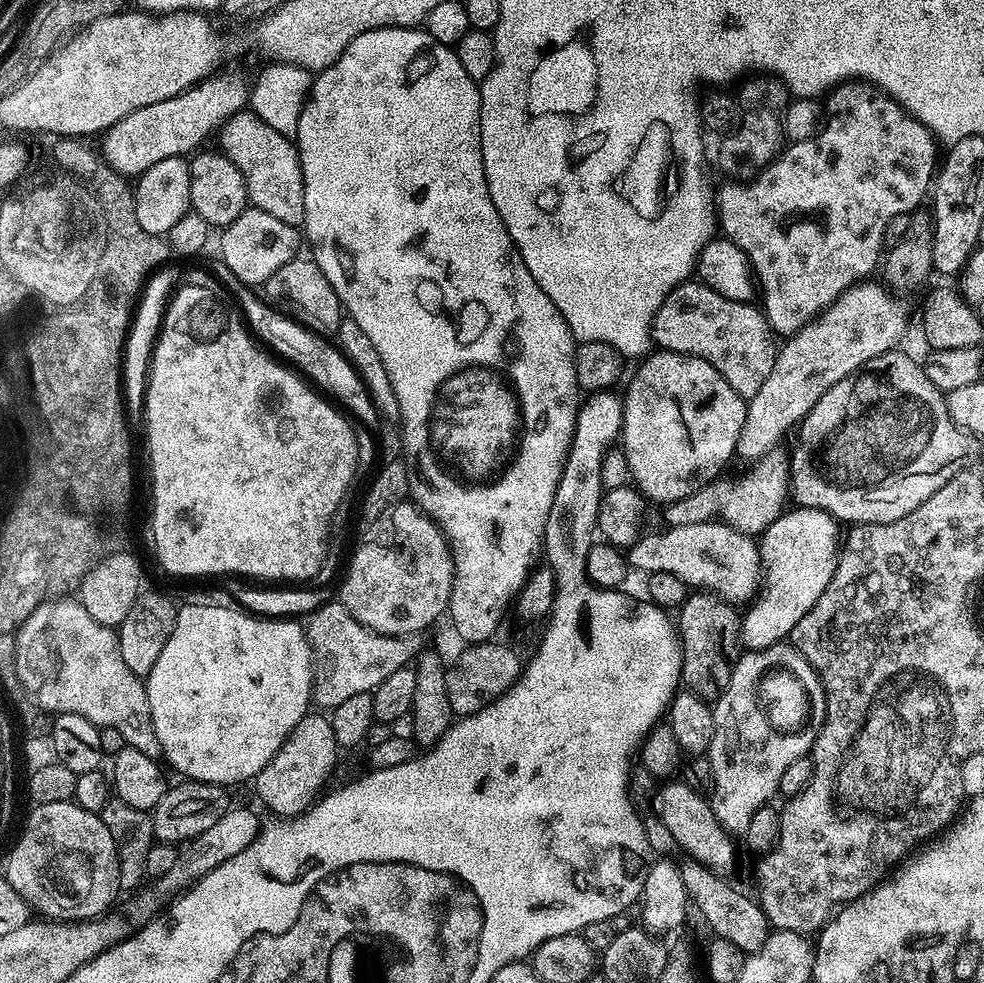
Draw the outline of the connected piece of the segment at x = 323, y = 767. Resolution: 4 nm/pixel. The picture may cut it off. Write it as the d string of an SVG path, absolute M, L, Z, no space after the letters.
M309 714L290 730L286 742L266 762L266 766L255 778L256 796L269 808L276 818L301 816L307 808L316 803L325 791L324 783L332 776L332 767L336 764L338 745L331 730L329 717L324 714Z

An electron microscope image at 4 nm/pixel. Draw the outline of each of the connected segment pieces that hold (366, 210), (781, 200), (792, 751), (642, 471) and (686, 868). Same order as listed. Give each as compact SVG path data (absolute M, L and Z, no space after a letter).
M419 27L370 30L366 34L358 34L358 38L354 38L350 46L346 46L339 58L313 79L312 91L298 118L294 143L296 151L300 153L300 169L304 179L302 232L307 243L308 240L312 243L311 259L315 260L322 274L326 274L330 286L334 286L345 313L351 320L358 322L358 326L362 326L362 330L369 336L370 342L374 342L374 347L382 358L382 366L386 366L386 378L390 378L394 398L398 399L398 394L404 394L404 400L448 400L454 406L454 410L452 406L448 406L444 418L440 420L440 436L446 448L442 458L444 462L436 462L436 476L409 476L410 500L444 533L448 550L452 553L452 576L498 576L494 578L492 600L484 614L492 614L503 621L507 608L509 610L520 595L528 576L541 559L546 524L528 526L522 542L516 548L508 548L508 542L514 540L514 528L508 530L510 522L502 524L502 520L510 516L504 516L502 510L506 510L512 500L532 500L530 510L550 510L572 445L582 393L574 374L577 341L573 340L572 332L566 326L566 318L562 318L558 306L554 306L554 302L546 298L546 290L542 290L542 286L534 282L534 274L526 270L526 262L522 262L522 254L510 238L486 186L480 141L479 83L472 80L470 74L466 74L455 51L449 45L438 42L426 30Z
M845 82L836 85L826 96L826 119L823 121L822 127L815 136L811 136L806 142L798 142L797 144L789 143L787 147L781 151L772 163L766 165L755 178L747 182L728 182L724 189L718 192L718 228L727 239L733 240L740 249L746 254L749 264L752 265L752 271L755 279L758 281L758 288L774 288L778 284L778 288L782 288L784 284L792 282L792 286L796 284L796 280L810 280L810 284L814 286L814 304L808 304L808 310L812 310L814 306L822 306L824 294L833 296L836 300L843 293L847 292L853 284L863 281L872 271L877 271L878 265L882 260L882 249L885 247L884 231L890 222L890 218L895 216L903 216L911 214L921 207L920 204L925 203L926 197L929 195L930 189L934 184L934 173L938 168L938 156L936 160L936 148L938 149L938 141L925 124L915 120L897 100L893 100L884 92L880 91L875 84L867 82Z
M741 655L732 671L730 682L715 701L716 729L714 738L706 753L714 770L714 778L710 789L710 803L718 822L730 834L742 834L750 823L754 810L765 807L768 800L780 791L782 774L798 758L809 755L816 736L806 736L802 728L802 740L794 734L780 732L770 714L766 722L756 708L752 708L752 698L746 690L746 684L752 684L748 676L748 668L752 668L750 658Z
M656 350L651 354L643 357L639 361L640 369L631 376L627 381L628 389L622 392L622 403L624 406L624 426L622 429L622 449L625 454L626 462L629 463L631 472L631 483L640 491L640 495L652 500L659 506L667 506L678 502L682 498L686 498L690 494L697 492L702 486L706 486L711 480L717 479L725 471L731 460L736 456L736 443L742 434L742 426L746 422L746 410L748 405L743 396L739 396L730 386L730 382L726 382L726 378L722 378L722 374L718 374L718 370L714 370L714 366L710 366L710 362L706 362L697 356L690 354L682 354L681 352L669 352L667 350Z
M681 857L677 868L685 887L689 901L700 912L715 937L726 938L744 953L757 952L766 942L770 933L768 916L759 903L734 888L717 872L712 872L704 864L692 857Z

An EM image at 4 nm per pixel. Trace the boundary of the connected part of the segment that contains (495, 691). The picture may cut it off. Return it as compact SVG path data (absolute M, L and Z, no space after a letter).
M497 642L468 644L465 652L456 661L447 665L446 698L450 698L450 706L457 717L469 716L493 704L509 686L518 679L522 671L522 656L512 648Z

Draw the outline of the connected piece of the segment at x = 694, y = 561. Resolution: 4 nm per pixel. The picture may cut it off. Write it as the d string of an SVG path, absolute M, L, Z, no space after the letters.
M709 522L706 524L691 524L690 526L665 527L665 532L652 532L640 537L635 545L627 549L629 565L643 574L661 572L674 574L682 578L689 589L703 590L711 595L728 601L733 606L747 605L759 593L762 587L762 565L757 541L751 535L732 528L729 524Z

